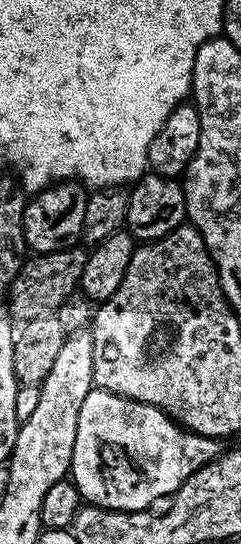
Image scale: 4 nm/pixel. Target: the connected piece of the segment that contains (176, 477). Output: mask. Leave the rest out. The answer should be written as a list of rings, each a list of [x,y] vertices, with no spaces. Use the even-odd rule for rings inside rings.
[[[92,388],[89,396],[85,396],[85,404],[81,404],[81,416],[77,416],[77,440],[73,444],[69,474],[84,503],[103,506],[107,510],[145,510],[151,507],[157,496],[174,495],[181,484],[197,472],[197,468],[219,457],[219,446],[220,439],[184,430],[155,406],[122,398],[108,390]]]

